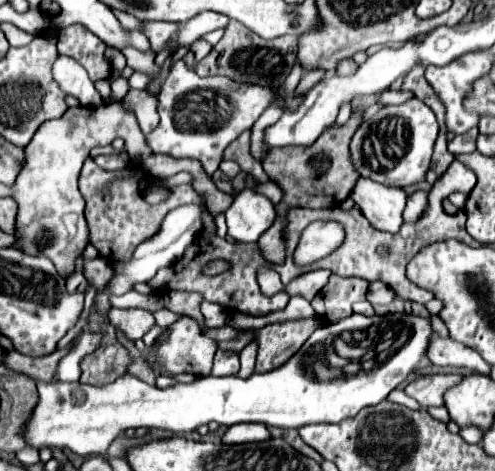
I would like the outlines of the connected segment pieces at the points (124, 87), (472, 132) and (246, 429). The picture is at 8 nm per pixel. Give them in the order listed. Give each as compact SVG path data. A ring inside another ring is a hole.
M118 78L118 80L112 82L112 94L110 94L112 100L124 98L126 92L128 92L128 82L126 82L126 78Z
M470 128L468 132L454 136L454 140L448 142L448 150L452 154L470 154L476 150L476 136L478 136L478 128Z
M234 424L224 432L222 442L224 444L246 444L246 442L262 442L266 438L270 438L270 432L264 424Z

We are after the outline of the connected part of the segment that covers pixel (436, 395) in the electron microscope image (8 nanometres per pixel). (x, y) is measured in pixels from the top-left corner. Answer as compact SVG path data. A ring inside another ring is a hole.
M432 374L432 376L418 376L412 380L404 392L414 398L422 408L430 406L444 406L444 392L450 386L456 386L464 376L462 374Z

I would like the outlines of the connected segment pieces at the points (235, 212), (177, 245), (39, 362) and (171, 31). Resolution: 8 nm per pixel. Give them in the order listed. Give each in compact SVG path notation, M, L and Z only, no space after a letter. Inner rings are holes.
M254 182L246 184L226 210L228 236L236 242L258 242L260 234L266 232L274 220L274 204L264 194L254 190Z
M188 204L188 206L180 206L176 210L172 210L170 214L166 214L162 226L160 226L160 232L146 240L144 244L140 244L132 256L130 262L116 262L114 268L116 268L116 274L114 278L106 284L104 292L96 298L98 300L98 308L100 312L104 314L106 322L108 322L108 310L110 310L110 302L108 302L108 296L110 294L124 294L128 292L136 282L146 282L150 278L154 278L154 274L164 268L164 266L170 266L174 264L178 258L182 258L184 250L188 244L192 244L196 240L196 234L202 230L202 222L200 222L200 214L202 214L202 208L198 208L196 204Z
M66 348L56 350L56 352L42 356L42 358L28 358L24 354L18 354L16 350L6 350L2 364L10 370L18 370L18 372L26 374L32 380L50 382L50 378L54 378L54 370L56 370L62 354L66 354Z
M142 22L142 32L148 36L152 50L160 52L160 48L178 32L178 24L174 24L174 22Z

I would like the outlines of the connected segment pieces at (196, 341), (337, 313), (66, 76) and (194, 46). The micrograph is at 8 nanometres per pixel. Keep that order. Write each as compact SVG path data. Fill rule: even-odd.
M182 316L170 326L170 334L158 344L152 368L156 374L168 370L176 374L192 372L196 376L208 376L214 354L216 342L196 330L196 320Z
M330 276L326 288L312 300L316 314L328 316L328 320L342 320L352 314L352 304L366 298L368 282L362 278Z
M58 56L52 74L54 80L60 84L60 88L70 96L76 96L82 102L82 106L92 106L92 108L102 106L102 96L96 92L94 82L90 82L86 70L72 58Z
M198 38L196 42L192 42L192 44L188 46L188 50L192 50L192 52L196 54L196 60L202 60L202 58L212 50L212 44L206 42L204 38Z

